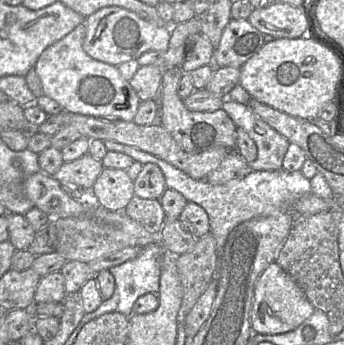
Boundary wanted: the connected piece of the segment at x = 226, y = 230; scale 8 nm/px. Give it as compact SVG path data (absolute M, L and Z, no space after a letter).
M117 140L103 141L107 151L120 151L130 155L142 164L155 163L162 170L167 188L182 193L188 202L195 202L205 209L210 220L210 233L217 242L218 261L230 232L240 223L279 212L295 213L293 203L299 198L311 193L311 183L302 171L288 172L284 169L275 171L249 171L243 178L231 180L224 184L212 184L207 179L194 179L171 165L169 162L150 154L138 147L128 145Z

